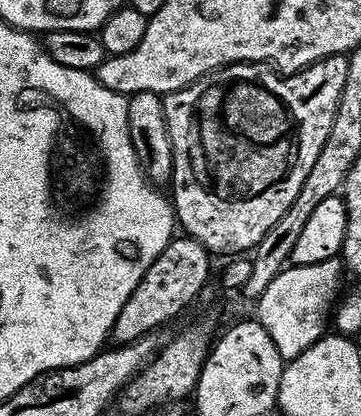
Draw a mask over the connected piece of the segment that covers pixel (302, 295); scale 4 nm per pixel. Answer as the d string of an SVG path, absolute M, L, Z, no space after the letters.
M338 257L314 265L292 265L280 271L278 277L266 287L262 297L256 300L255 318L266 329L279 355L286 361L296 359L325 334L326 313L337 298L336 291L342 273L344 263Z

